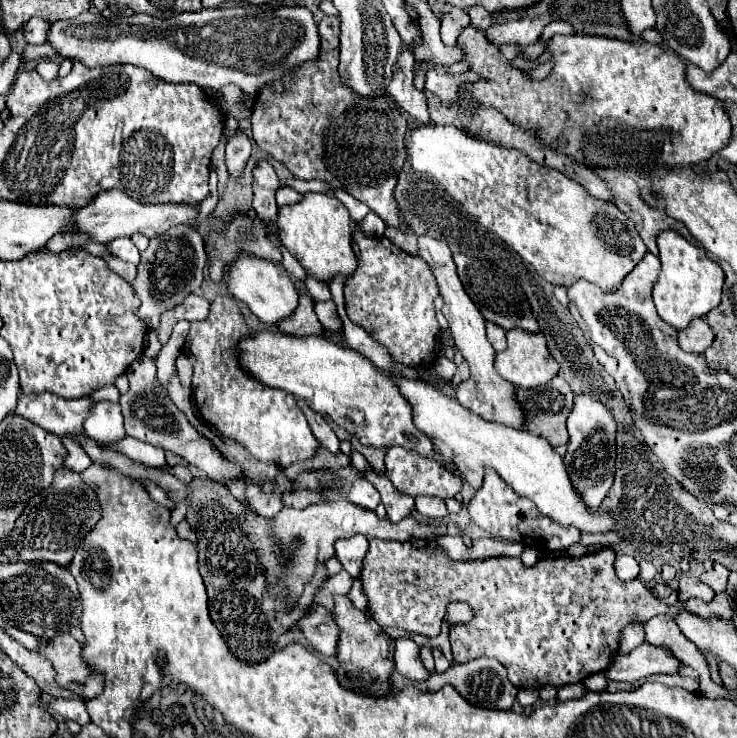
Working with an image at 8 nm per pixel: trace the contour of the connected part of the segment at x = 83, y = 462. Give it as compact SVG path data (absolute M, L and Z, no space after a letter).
M77 432L77 434L65 434L65 436L61 438L61 440L63 440L63 446L65 446L67 452L69 452L65 466L67 466L69 470L73 470L73 472L83 472L85 468L89 468L89 466L93 464L91 458L87 456L87 452L83 450L81 442L79 442L81 436L85 436L85 434L83 434L83 432Z

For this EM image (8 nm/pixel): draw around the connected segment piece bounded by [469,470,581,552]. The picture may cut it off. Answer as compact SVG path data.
M493 470L485 474L483 486L471 498L469 514L475 520L475 524L483 528L485 532L489 532L493 538L501 538L507 542L519 542L519 544L533 546L545 552L563 552L571 544L577 544L581 538L581 532L575 526L561 526L553 518L541 514L529 498L517 496Z

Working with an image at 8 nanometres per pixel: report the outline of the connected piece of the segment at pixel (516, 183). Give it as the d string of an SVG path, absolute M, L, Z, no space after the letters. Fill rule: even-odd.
M413 126L405 132L405 146L413 172L437 178L443 190L465 208L473 222L497 234L553 286L569 288L583 278L603 292L613 292L647 252L635 224L617 206L593 198L575 180L563 176L559 170L537 164L519 150L473 138L455 126Z

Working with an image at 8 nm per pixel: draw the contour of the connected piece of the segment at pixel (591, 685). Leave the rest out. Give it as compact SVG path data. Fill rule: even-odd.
M593 674L593 676L587 676L585 680L583 680L583 684L585 684L585 688L587 690L591 690L591 692L605 692L607 690L607 676L603 676L603 674Z

